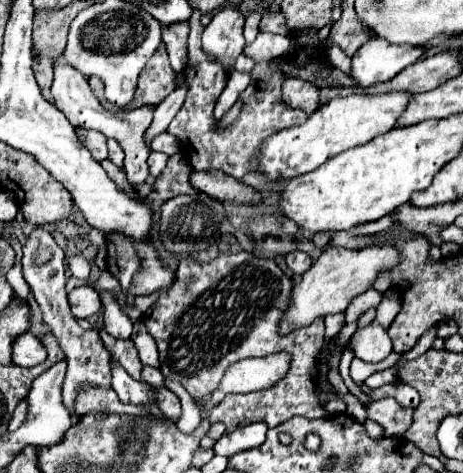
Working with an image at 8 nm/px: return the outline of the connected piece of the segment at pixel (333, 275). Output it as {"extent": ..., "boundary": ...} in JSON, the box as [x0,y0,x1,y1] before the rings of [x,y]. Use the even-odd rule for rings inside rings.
{"extent":[281,245,401,331],"boundary":[[[373,245],[359,251],[343,249],[343,247],[331,247],[325,249],[323,255],[295,281],[293,287],[293,299],[289,305],[289,311],[283,317],[281,331],[305,327],[313,323],[317,317],[325,317],[329,313],[345,311],[347,305],[361,293],[373,287],[379,273],[391,271],[401,261],[401,251],[393,245]]]}

